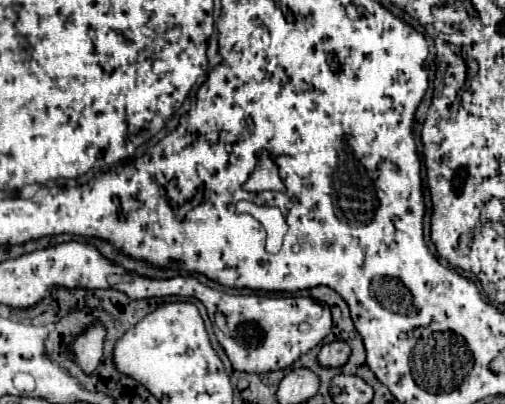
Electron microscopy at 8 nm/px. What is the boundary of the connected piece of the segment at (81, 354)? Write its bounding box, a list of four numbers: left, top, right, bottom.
[68,323,106,373]

